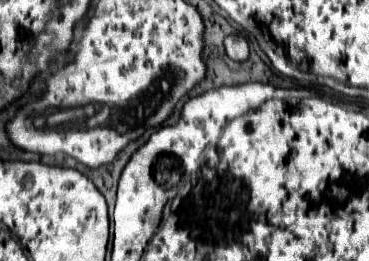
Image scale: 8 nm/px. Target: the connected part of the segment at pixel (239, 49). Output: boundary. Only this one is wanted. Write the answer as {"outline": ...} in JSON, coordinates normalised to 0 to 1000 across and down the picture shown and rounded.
{"outline":[[[626,130],[610,146],[610,207],[626,222],[626,230],[642,230],[642,238],[659,238],[669,230],[675,215],[675,169],[659,138],[648,130]]]}

